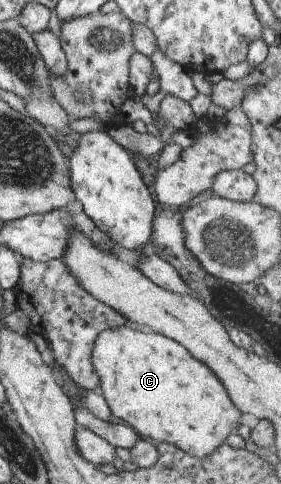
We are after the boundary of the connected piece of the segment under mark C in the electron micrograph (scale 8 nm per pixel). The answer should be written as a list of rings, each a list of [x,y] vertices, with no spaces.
[[[129,323],[119,326],[119,328],[103,330],[103,332],[95,338],[95,344],[93,344],[93,348],[91,348],[91,366],[93,366],[95,374],[99,376],[98,392],[102,394],[103,400],[105,400],[107,408],[109,408],[113,419],[129,425],[138,434],[139,438],[148,439],[155,444],[172,444],[179,450],[186,452],[187,455],[200,459],[205,458],[205,456],[209,456],[212,452],[215,452],[216,448],[219,448],[221,444],[225,443],[229,434],[235,433],[237,428],[239,428],[239,418],[243,414],[239,412],[231,400],[229,400],[229,396],[227,396],[227,392],[225,388],[223,388],[223,384],[217,380],[215,374],[213,372],[209,372],[201,362],[193,360],[193,358],[191,358],[191,354],[183,348],[183,345],[163,335],[154,333],[153,331],[144,330],[142,328],[136,328]]]

